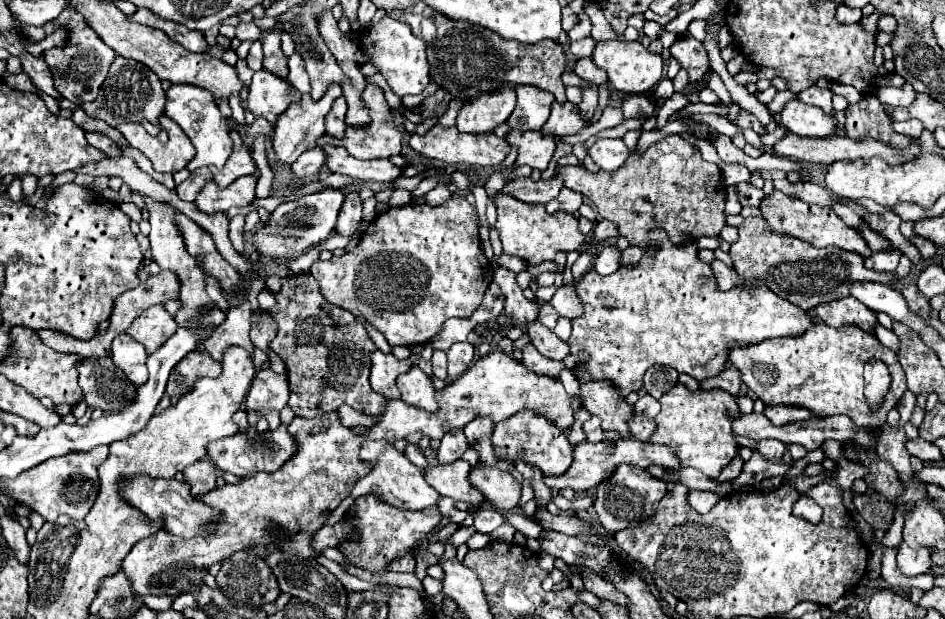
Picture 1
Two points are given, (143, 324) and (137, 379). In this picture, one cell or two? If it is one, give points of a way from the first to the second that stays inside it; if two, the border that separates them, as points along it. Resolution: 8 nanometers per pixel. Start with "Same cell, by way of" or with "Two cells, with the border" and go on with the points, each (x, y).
Two cells, with the border (125, 332), (131, 335), (132, 339), (135, 339), (138, 343), (142, 343), (149, 356)

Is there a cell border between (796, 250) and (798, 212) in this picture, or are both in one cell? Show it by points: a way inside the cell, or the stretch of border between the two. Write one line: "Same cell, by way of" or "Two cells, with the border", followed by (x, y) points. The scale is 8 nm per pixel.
Two cells, with the border (762, 216), (768, 222), (770, 229), (780, 235), (789, 235), (796, 239), (801, 239), (803, 242), (812, 244), (814, 247), (836, 247)

